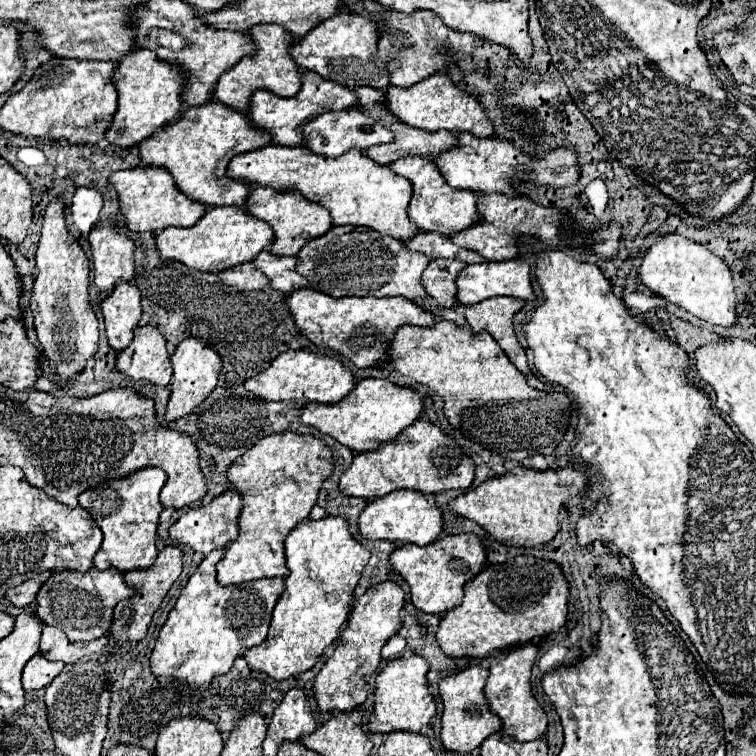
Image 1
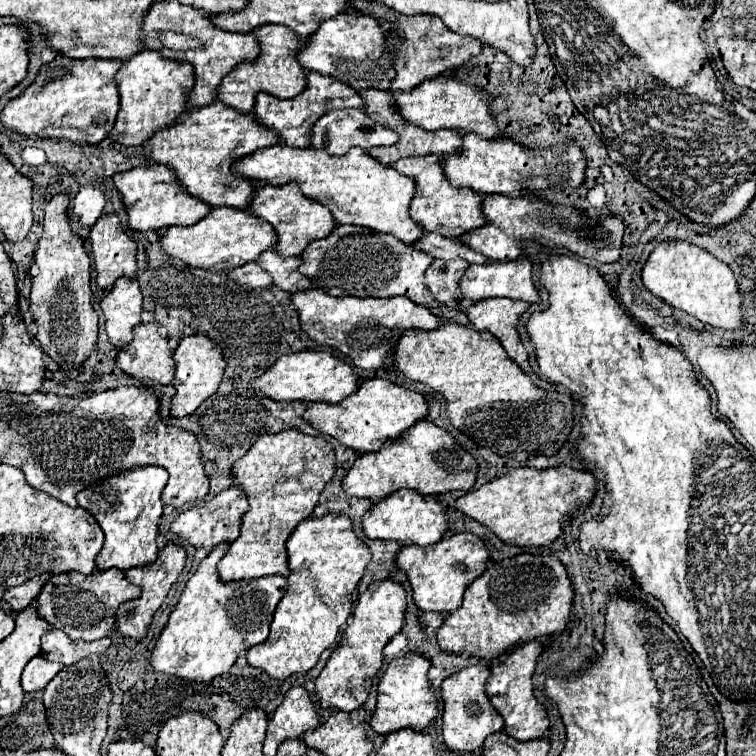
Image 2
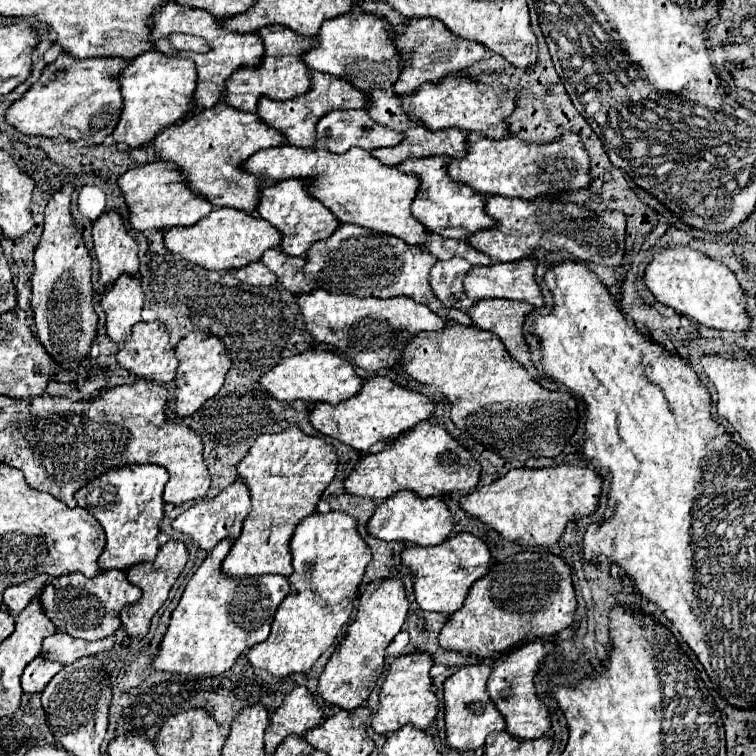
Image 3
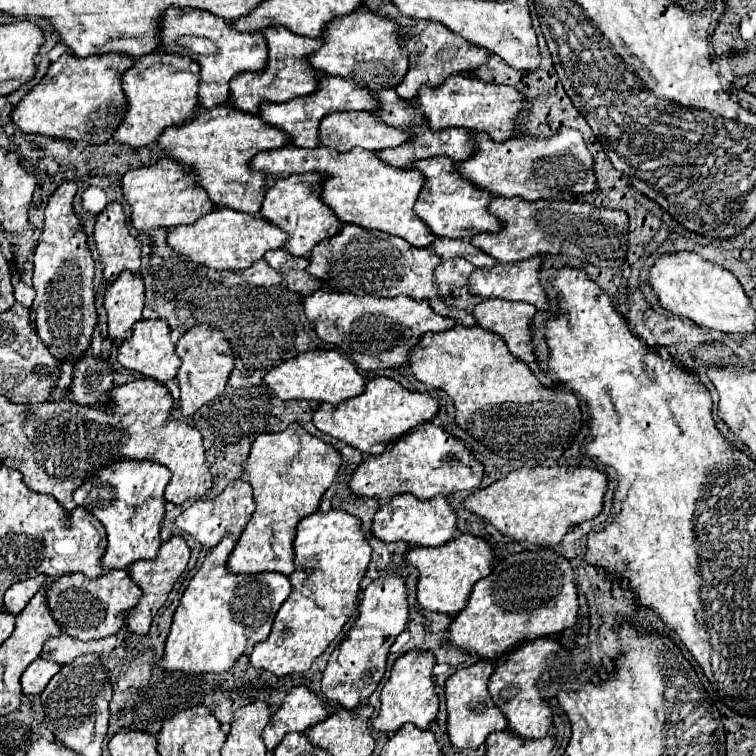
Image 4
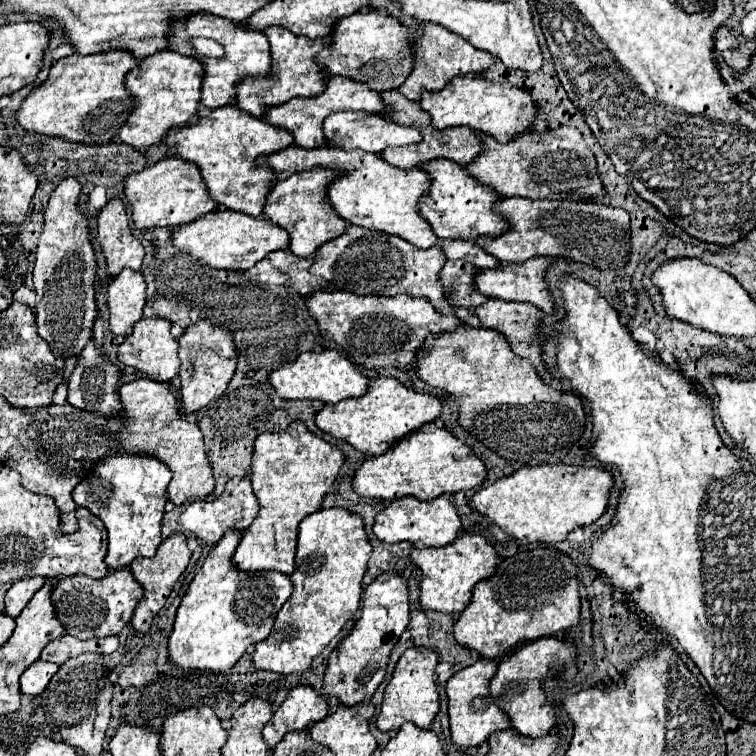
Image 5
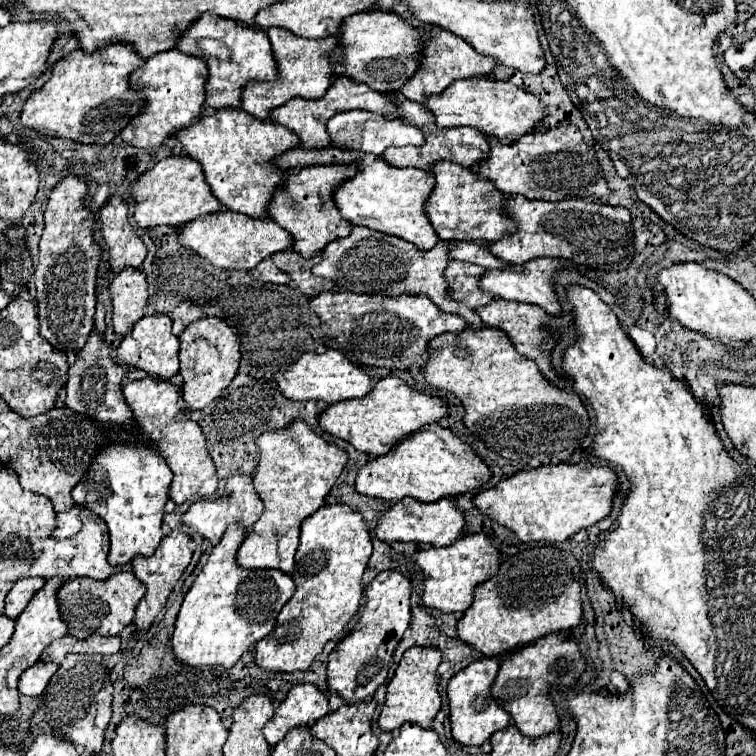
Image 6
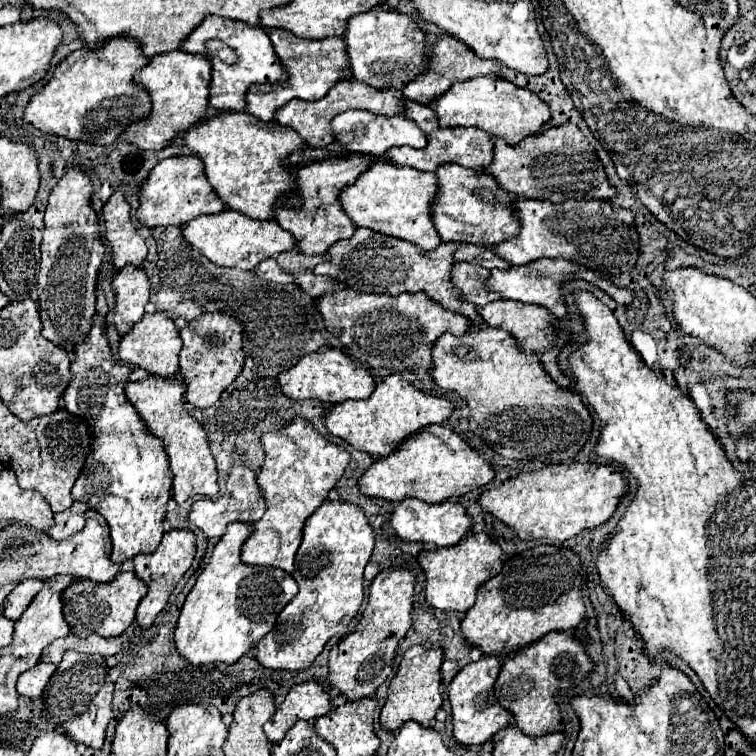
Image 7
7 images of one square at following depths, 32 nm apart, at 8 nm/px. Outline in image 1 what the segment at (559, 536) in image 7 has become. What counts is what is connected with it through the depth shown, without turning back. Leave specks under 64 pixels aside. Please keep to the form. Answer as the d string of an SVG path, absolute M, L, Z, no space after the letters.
M516 468L516 472L496 476L486 480L474 490L460 494L450 502L450 510L458 516L478 522L486 528L498 542L506 546L534 548L548 544L560 530L558 516L568 506L574 496L584 496L588 486L588 476L574 468L558 470L532 470Z

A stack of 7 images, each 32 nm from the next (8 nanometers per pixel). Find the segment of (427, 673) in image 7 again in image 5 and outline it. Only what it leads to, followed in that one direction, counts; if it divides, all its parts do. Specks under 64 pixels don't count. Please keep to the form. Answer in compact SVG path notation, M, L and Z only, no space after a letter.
M410 648L402 654L386 686L384 704L376 720L376 726L382 732L398 730L404 722L414 722L420 728L430 726L430 722L440 710L440 696L436 692L436 674L434 674L434 668L438 666L438 662L440 662L440 656L436 656L436 650L430 650L430 648Z

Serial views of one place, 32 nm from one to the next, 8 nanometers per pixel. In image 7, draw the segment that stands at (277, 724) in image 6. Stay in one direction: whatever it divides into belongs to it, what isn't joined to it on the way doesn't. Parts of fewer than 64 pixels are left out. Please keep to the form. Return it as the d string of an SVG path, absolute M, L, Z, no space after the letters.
M316 680L292 686L284 702L278 706L276 714L264 724L268 740L270 742L282 740L298 720L308 720L310 724L314 724L316 718L330 712L332 698L334 696L330 694L330 690Z

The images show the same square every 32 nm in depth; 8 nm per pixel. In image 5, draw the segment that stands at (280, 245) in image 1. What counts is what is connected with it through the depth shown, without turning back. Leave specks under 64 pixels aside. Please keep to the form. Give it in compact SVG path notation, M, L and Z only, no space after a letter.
M312 168L308 172L296 172L292 176L288 176L286 180L280 180L270 196L268 202L264 206L264 216L270 218L274 224L278 224L280 228L288 230L290 234L290 252L294 252L300 258L312 258L316 248L320 248L320 244L334 240L338 236L342 236L348 230L348 222L342 220L332 204L328 204L326 198L326 190L328 184L332 184L332 180L336 180L338 172L334 168Z

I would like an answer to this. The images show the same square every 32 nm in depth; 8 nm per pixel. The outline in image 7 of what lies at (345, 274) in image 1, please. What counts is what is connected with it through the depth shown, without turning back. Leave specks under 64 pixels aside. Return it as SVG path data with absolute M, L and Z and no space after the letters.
M356 228L354 236L348 240L336 242L328 254L332 256L330 262L322 262L316 266L316 274L324 274L330 278L336 278L340 282L346 282L346 288L358 290L358 292L378 292L378 294L402 294L402 292L426 292L434 302L442 304L450 312L464 314L472 320L476 328L486 328L488 324L480 316L478 308L474 304L468 304L460 300L460 294L456 292L452 284L452 264L456 246L460 244L440 244L432 252L424 252L416 248L416 244L410 244L400 238L384 236L368 228Z

